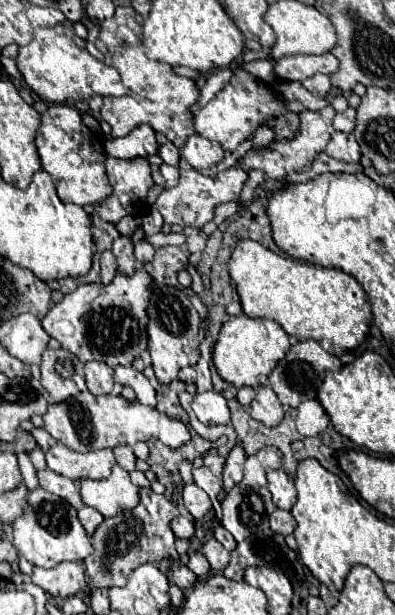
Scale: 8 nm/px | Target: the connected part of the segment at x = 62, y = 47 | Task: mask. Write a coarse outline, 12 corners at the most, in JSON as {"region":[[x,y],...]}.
{"region":[[70,24],[36,28],[18,70],[44,102],[124,96]]}

